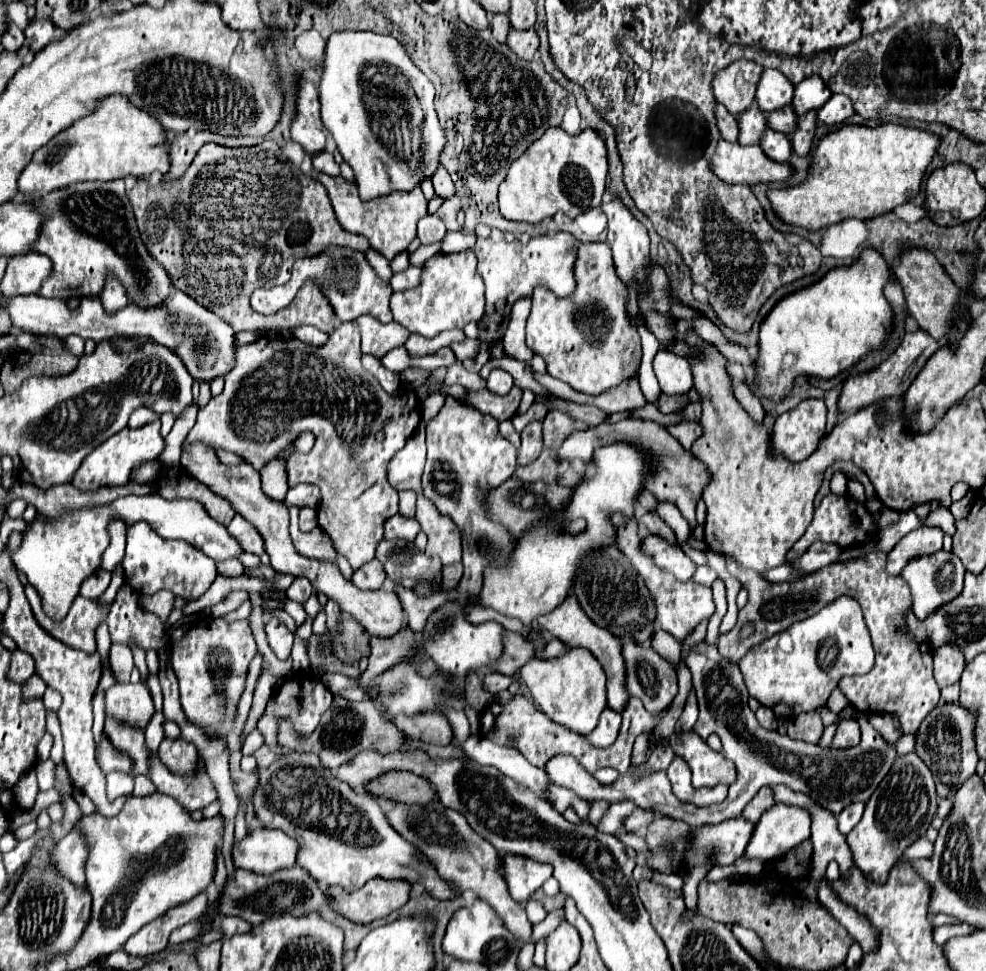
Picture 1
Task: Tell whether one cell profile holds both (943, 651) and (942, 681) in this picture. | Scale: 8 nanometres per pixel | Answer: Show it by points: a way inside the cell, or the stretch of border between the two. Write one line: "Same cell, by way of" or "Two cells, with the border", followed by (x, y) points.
Same cell, by way of (944, 666)

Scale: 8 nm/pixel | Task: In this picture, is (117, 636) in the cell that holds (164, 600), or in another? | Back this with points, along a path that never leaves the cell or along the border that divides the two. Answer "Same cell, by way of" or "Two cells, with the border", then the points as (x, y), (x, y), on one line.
Two cells, with the border (140, 595), (139, 606), (146, 612), (155, 614), (155, 616), (158, 617), (159, 621), (162, 623), (165, 632), (168, 633)

